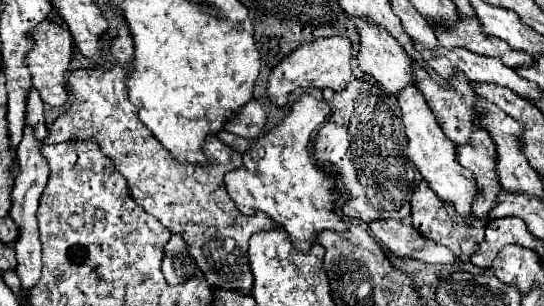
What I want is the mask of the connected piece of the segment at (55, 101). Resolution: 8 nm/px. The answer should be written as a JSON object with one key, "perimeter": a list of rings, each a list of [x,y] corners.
{"perimeter":[[[44,21],[34,31],[34,49],[28,53],[28,69],[32,73],[32,85],[40,91],[44,103],[52,107],[60,107],[68,101],[66,85],[68,85],[68,73],[70,73],[70,61],[72,61],[72,35],[68,29],[60,29],[56,23]]]}

